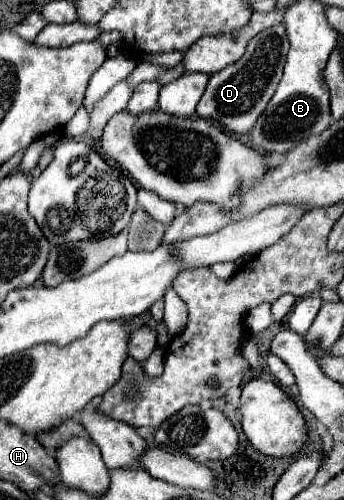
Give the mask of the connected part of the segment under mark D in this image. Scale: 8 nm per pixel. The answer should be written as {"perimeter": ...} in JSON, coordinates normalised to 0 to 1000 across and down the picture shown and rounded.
{"perimeter":[[[797,50],[756,62],[744,74],[727,78],[715,106],[686,126],[610,154],[605,174],[570,214],[570,226],[593,238],[640,242],[663,262],[721,266],[738,254],[738,242],[750,242],[750,234],[773,218],[814,166],[837,98],[843,90],[826,50]]]}

